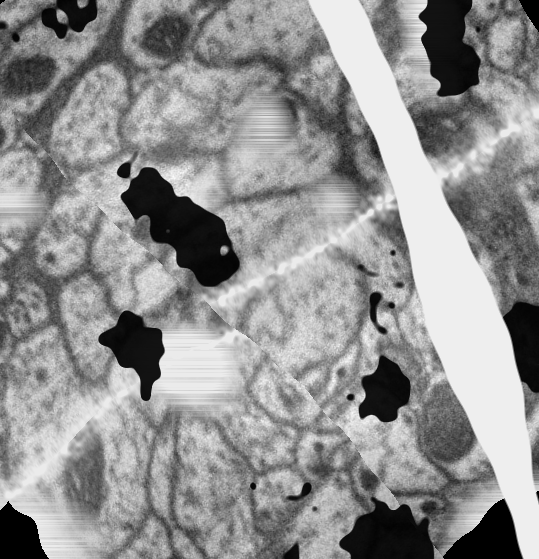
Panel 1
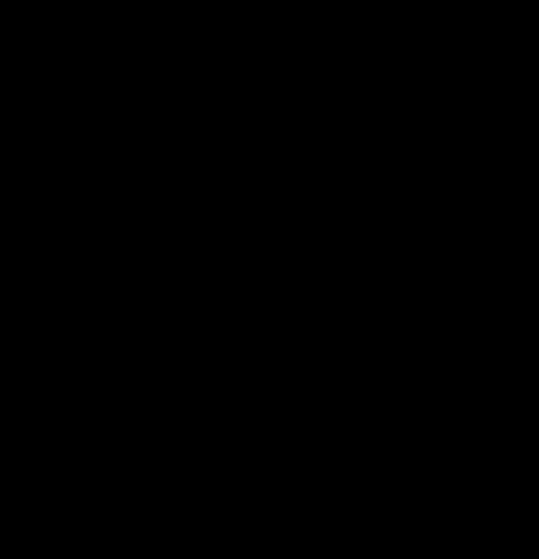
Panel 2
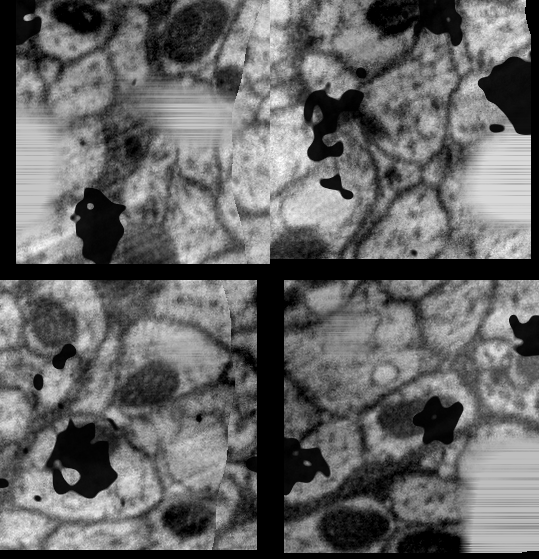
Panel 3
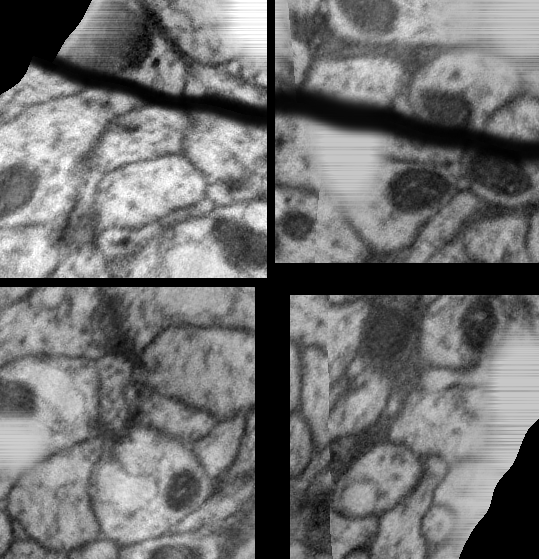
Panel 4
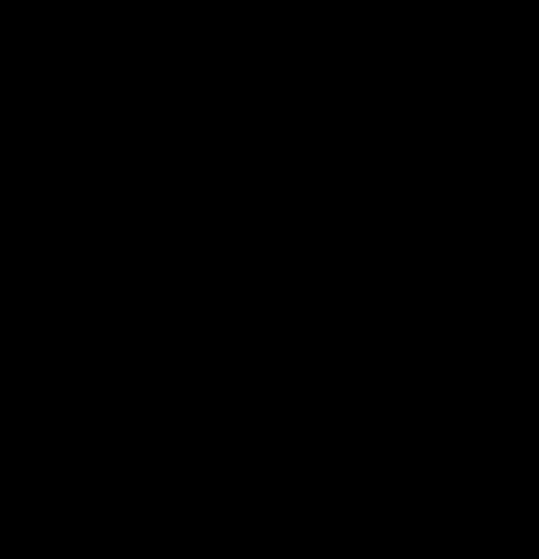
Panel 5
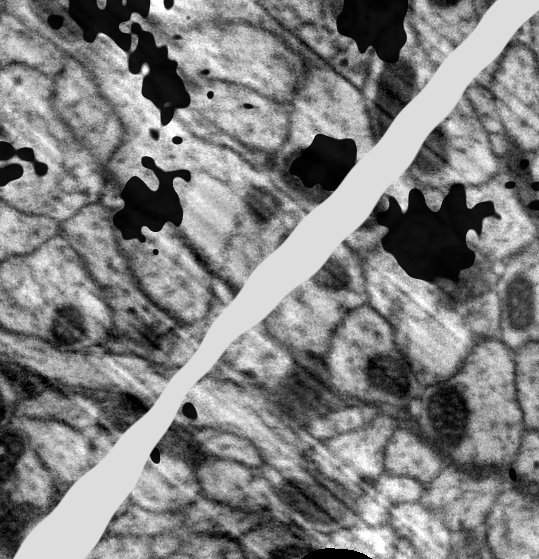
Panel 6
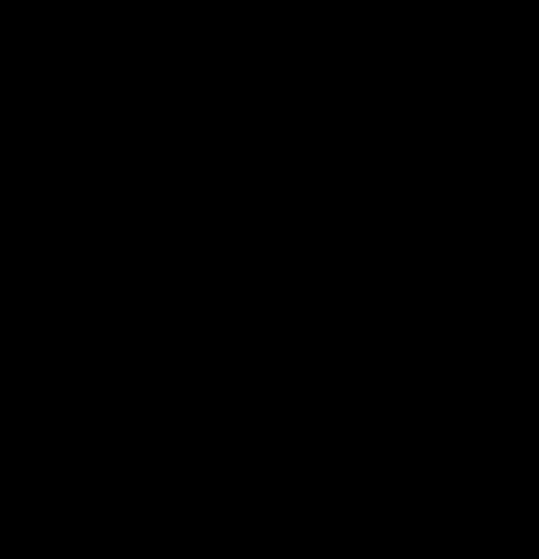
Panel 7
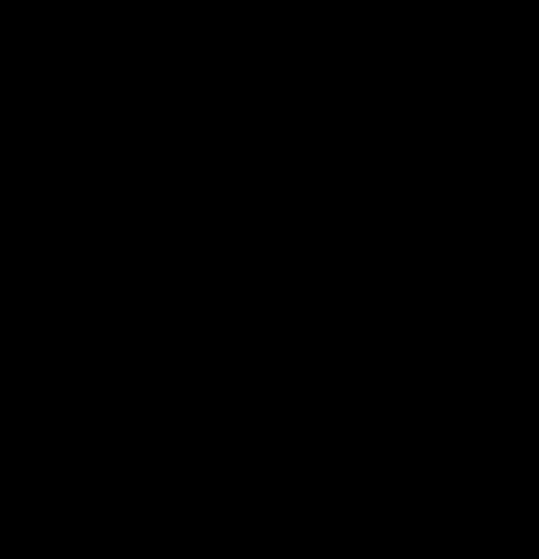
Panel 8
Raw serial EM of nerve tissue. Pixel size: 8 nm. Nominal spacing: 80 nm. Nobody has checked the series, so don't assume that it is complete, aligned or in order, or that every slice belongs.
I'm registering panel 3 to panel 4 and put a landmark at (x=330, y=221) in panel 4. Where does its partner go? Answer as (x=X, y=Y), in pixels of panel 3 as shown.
(x=210, y=313)

